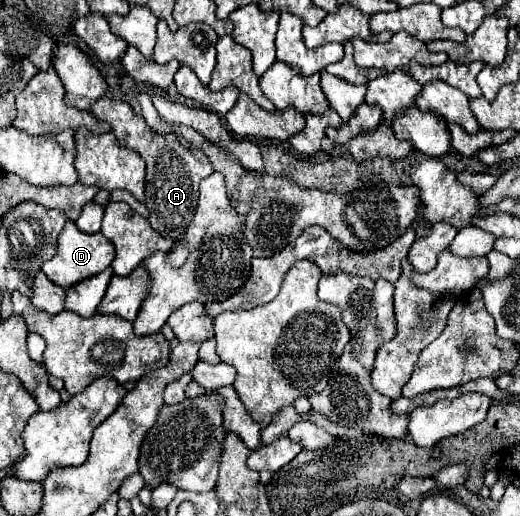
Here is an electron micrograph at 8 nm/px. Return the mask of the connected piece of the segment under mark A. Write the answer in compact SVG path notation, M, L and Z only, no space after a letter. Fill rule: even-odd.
M99 97L91 105L91 113L97 119L103 119L111 123L111 131L115 133L117 141L127 147L137 151L143 161L147 163L147 187L145 187L145 205L149 209L149 223L153 225L155 231L159 231L163 237L179 239L189 223L193 221L195 209L197 209L197 195L199 195L199 183L207 175L213 173L213 167L205 153L201 149L191 147L185 137L167 133L159 135L149 129L145 119L137 115L129 103L125 101L115 101L111 97Z

